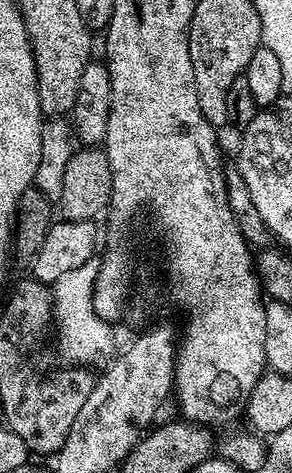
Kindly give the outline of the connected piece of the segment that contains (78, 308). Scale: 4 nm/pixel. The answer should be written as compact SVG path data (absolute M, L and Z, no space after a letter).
M96 257L86 259L82 267L62 275L52 286L52 312L56 349L72 367L93 367L104 357L104 348L112 341L112 329L105 318L94 311L94 287L100 274L100 261Z

